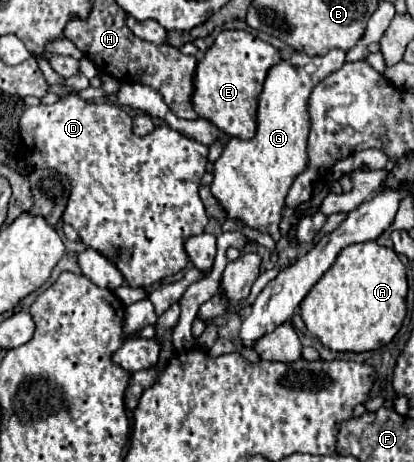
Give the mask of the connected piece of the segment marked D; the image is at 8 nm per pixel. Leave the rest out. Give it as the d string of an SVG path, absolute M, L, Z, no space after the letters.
M69 95L65 101L53 105L27 107L19 127L21 137L29 147L29 165L51 167L71 181L71 197L63 221L79 233L87 247L93 247L111 259L123 273L127 285L149 289L147 285L175 275L187 265L185 241L191 235L203 233L209 221L197 191L201 177L205 175L207 145L189 139L167 125L159 125L149 135L137 137L131 131L131 117L123 107L113 103L89 103L77 95Z

